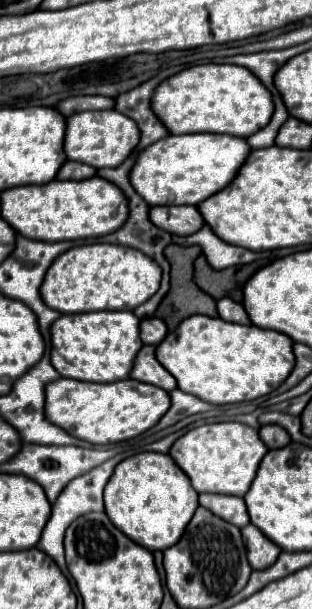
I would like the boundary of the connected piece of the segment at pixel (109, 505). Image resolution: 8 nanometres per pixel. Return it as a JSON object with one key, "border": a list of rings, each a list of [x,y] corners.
{"border":[[[138,453],[116,465],[104,489],[104,505],[106,515],[126,537],[148,551],[164,551],[182,537],[198,507],[198,493],[170,455]]]}

